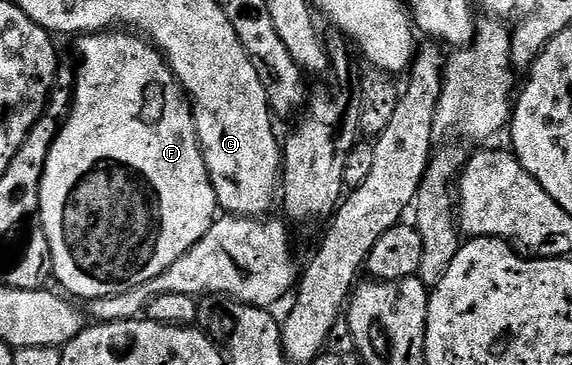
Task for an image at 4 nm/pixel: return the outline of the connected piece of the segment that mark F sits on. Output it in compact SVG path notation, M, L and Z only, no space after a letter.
M128 30L84 34L79 37L78 43L80 64L78 63L75 69L75 96L72 97L68 119L61 125L60 132L50 146L49 157L46 158L45 170L41 176L38 215L40 214L39 227L46 234L52 251L55 283L60 283L69 297L81 296L81 301L87 302L114 294L126 294L126 290L134 290L134 286L142 286L142 282L150 282L150 278L158 278L158 274L162 274L166 266L174 266L174 262L178 262L178 258L182 258L182 254L186 254L186 250L190 250L190 246L194 246L206 234L206 230L210 230L213 220L218 216L218 205L208 167L200 149L196 119L192 116L192 101L177 82L172 68L159 48L148 43L143 36Z

